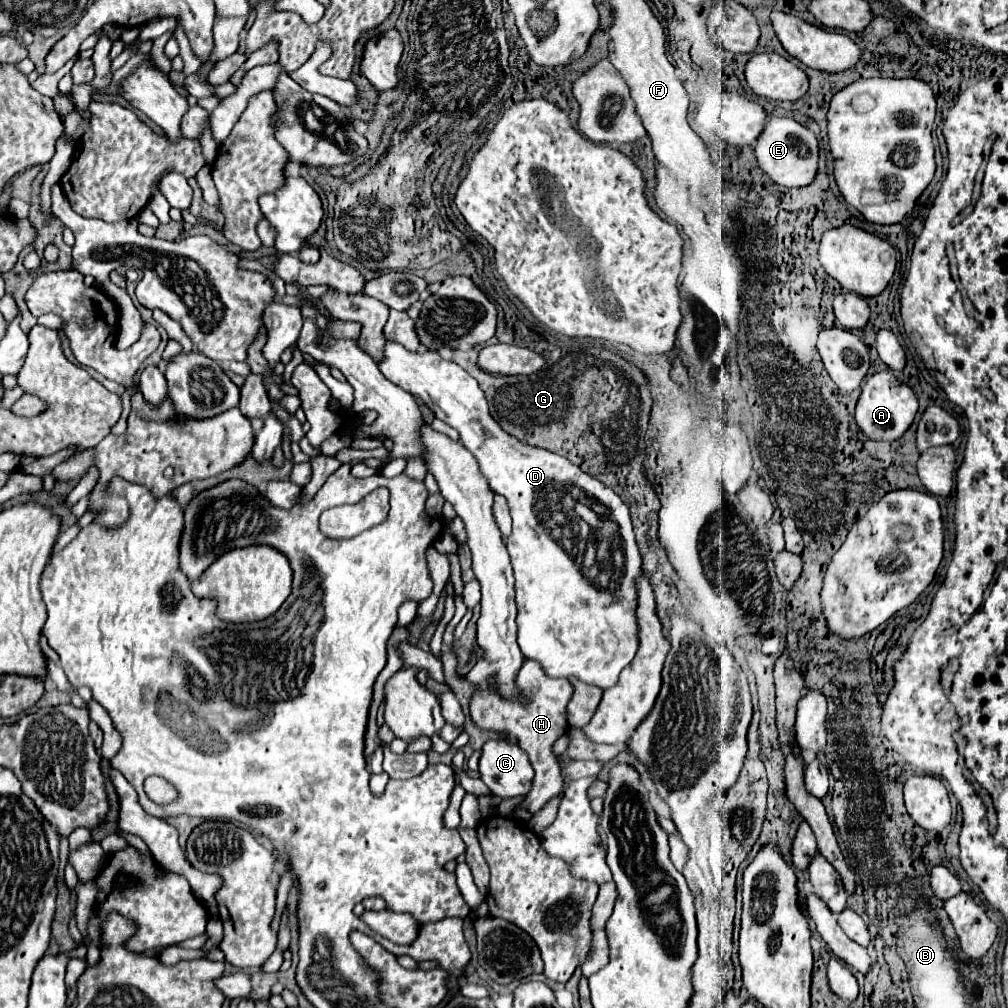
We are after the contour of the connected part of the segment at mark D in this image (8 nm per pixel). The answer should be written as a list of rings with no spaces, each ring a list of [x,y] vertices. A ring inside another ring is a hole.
[[[387,341],[383,349],[383,359],[379,361],[379,371],[407,393],[421,397],[437,419],[457,429],[461,435],[461,443],[469,447],[473,457],[479,461],[479,469],[487,477],[491,489],[507,499],[513,519],[513,533],[507,541],[507,549],[515,573],[515,601],[519,611],[517,643],[525,659],[539,661],[549,677],[573,675],[601,689],[615,685],[619,673],[633,661],[639,647],[635,621],[635,579],[641,573],[641,557],[631,529],[629,507],[619,499],[613,489],[607,489],[601,481],[583,473],[569,459],[539,447],[531,447],[507,435],[491,417],[487,399],[479,389],[477,381],[457,363],[441,359],[435,351],[413,353],[395,341]],[[569,521],[583,521],[591,525],[593,531],[569,529],[563,525]]]

